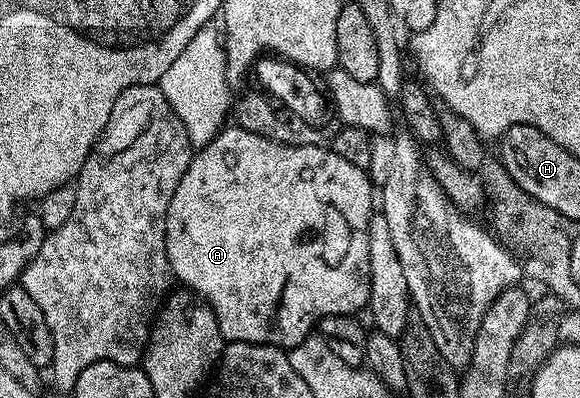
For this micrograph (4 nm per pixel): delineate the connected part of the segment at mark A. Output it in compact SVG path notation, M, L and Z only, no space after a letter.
M224 127L220 129L219 134L208 145L202 146L192 156L185 175L181 175L181 183L177 183L177 191L173 191L173 199L169 199L169 211L165 219L165 247L169 255L174 280L180 286L186 287L190 292L202 298L205 304L213 310L224 342L244 341L245 343L257 343L258 345L276 345L278 349L290 351L295 345L300 345L306 337L312 336L313 330L318 326L321 318L329 315L355 315L358 314L358 309L366 310L368 308L371 300L371 272L369 271L369 223L373 212L371 191L373 191L373 184L368 174L362 169L353 167L353 163L341 159L341 155L334 153L330 147L324 147L323 145L282 145L279 141L265 139L253 131L245 131L238 127Z

